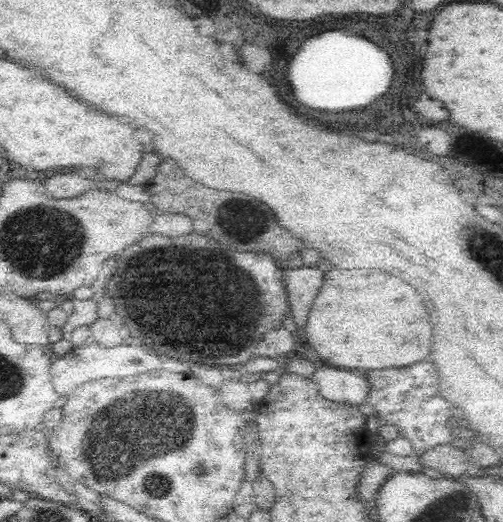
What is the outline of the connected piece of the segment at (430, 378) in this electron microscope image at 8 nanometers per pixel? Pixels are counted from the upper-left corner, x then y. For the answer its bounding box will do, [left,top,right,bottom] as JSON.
[365,362,457,454]

